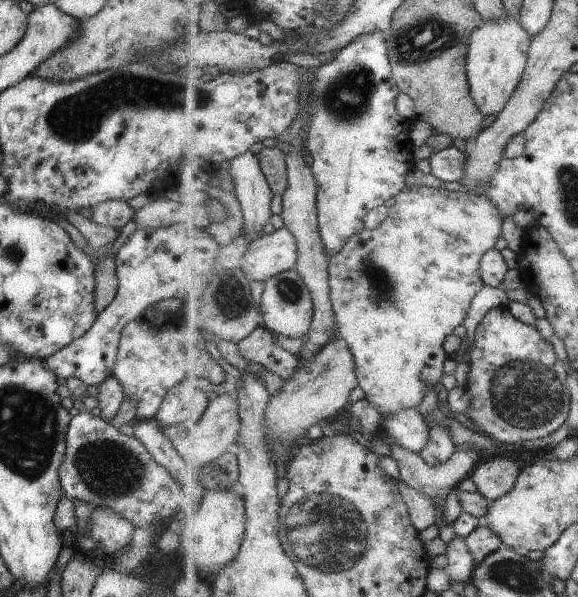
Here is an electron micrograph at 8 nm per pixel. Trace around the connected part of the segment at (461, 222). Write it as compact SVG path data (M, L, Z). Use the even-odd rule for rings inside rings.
M419 186L405 188L400 195L396 197L396 203L390 208L389 216L377 228L373 230L365 229L357 235L354 235L345 248L331 260L330 273L330 298L332 308L336 316L336 330L338 334L347 342L349 350L356 360L357 378L359 386L365 393L365 399L371 407L375 407L380 414L393 414L403 408L417 408L425 394L429 390L434 390L433 386L440 382L445 374L445 359L449 354L443 350L443 343L447 336L453 334L457 326L465 324L465 318L468 318L469 310L475 296L484 288L484 281L481 277L481 260L485 254L495 249L499 238L501 238L501 225L503 218L499 212L495 211L495 206L487 200L471 193L448 192L429 188L429 186Z

